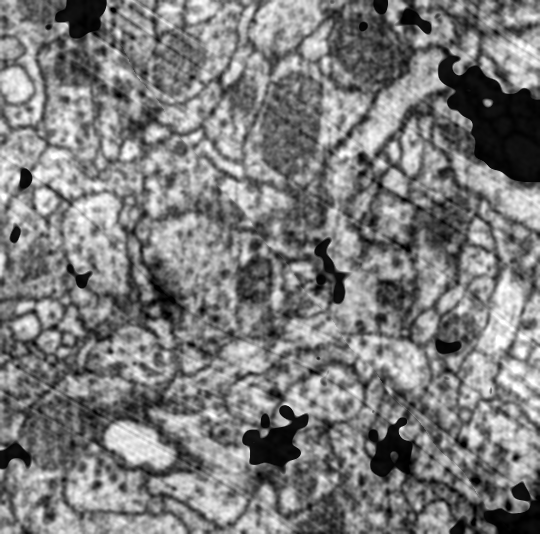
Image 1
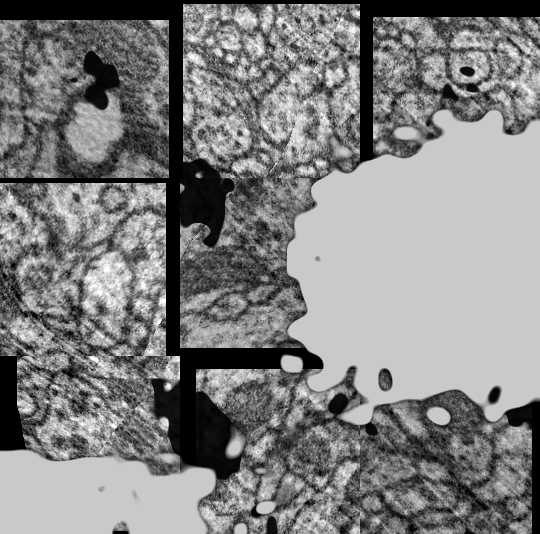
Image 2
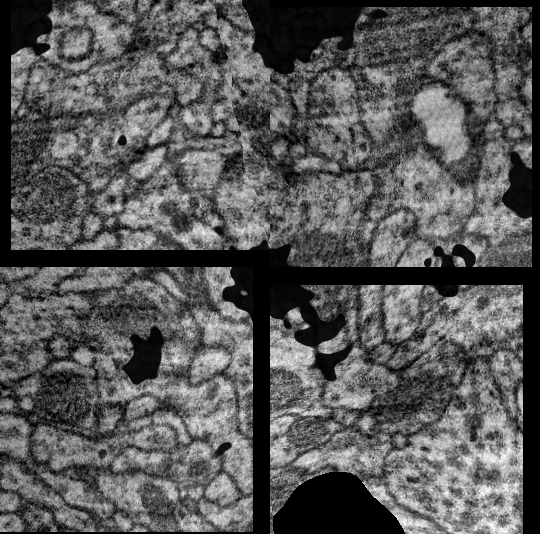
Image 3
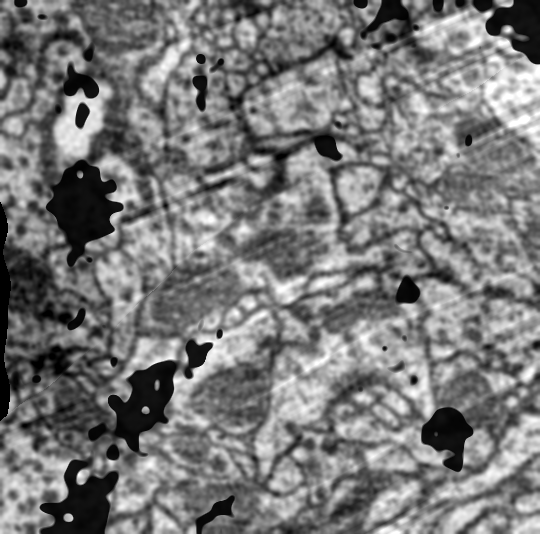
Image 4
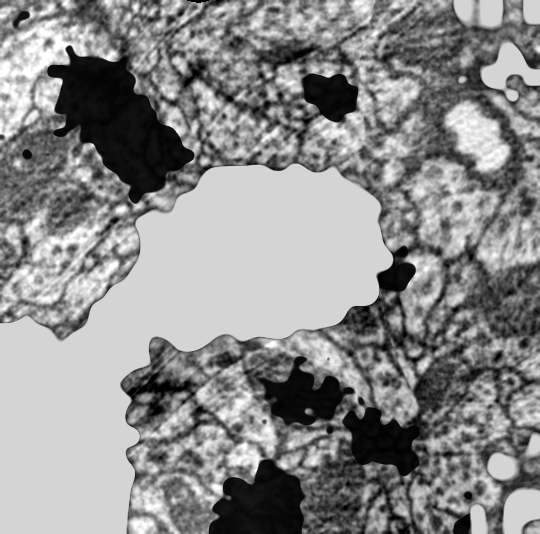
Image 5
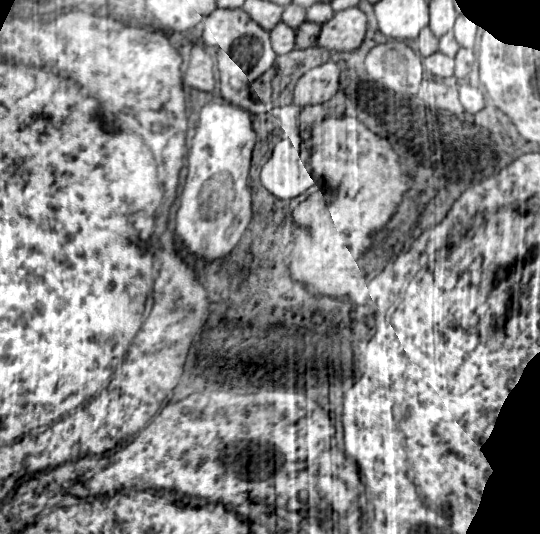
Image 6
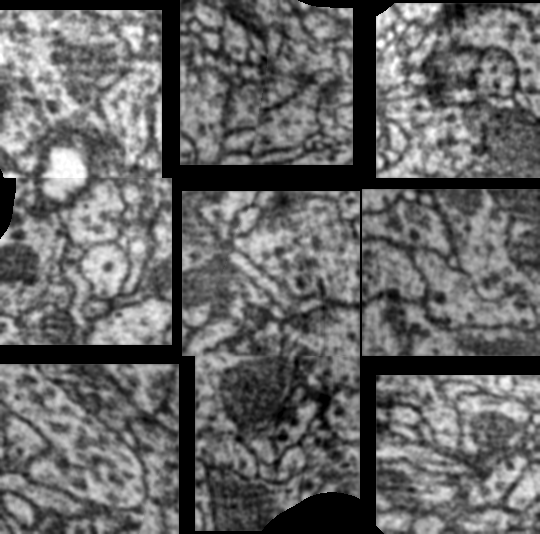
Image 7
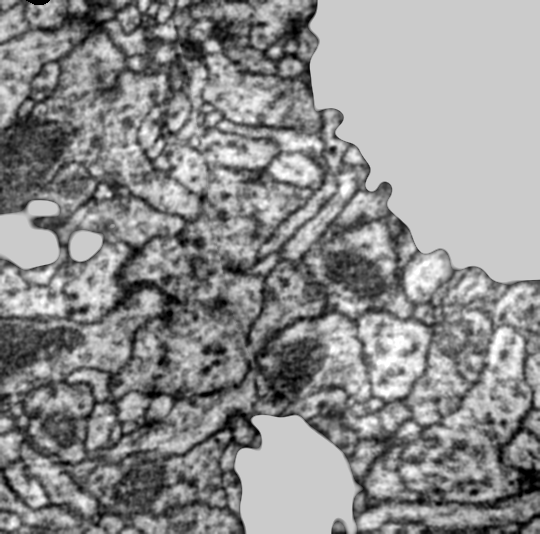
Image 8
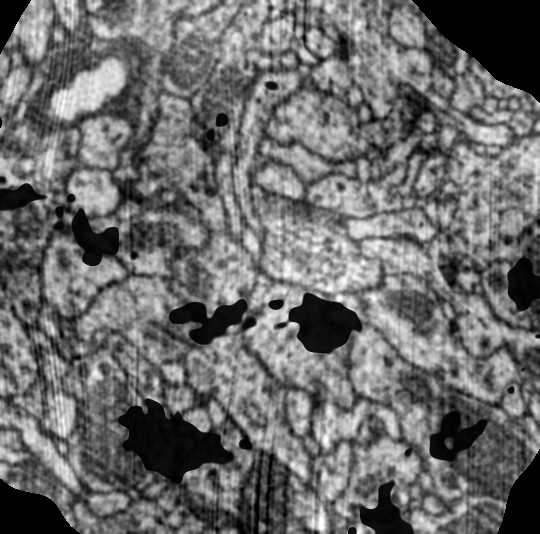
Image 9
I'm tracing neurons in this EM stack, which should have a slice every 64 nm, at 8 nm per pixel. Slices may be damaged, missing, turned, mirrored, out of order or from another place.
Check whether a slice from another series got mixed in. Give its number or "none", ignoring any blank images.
6

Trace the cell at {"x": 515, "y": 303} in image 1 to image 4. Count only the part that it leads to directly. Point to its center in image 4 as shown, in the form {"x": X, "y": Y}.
{"x": 137, "y": 476}

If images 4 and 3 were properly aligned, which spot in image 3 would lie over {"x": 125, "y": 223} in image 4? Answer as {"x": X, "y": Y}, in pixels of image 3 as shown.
{"x": 410, "y": 217}

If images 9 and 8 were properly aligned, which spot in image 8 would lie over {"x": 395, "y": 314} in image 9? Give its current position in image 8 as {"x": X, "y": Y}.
{"x": 116, "y": 290}

